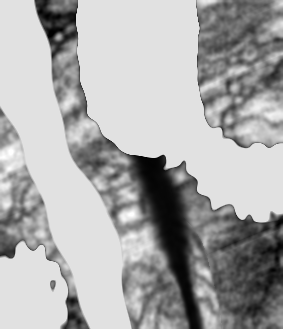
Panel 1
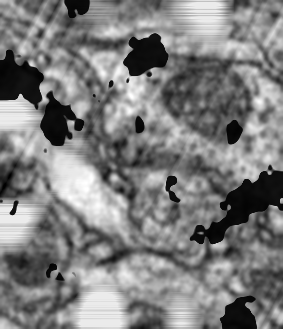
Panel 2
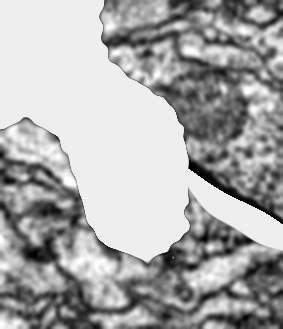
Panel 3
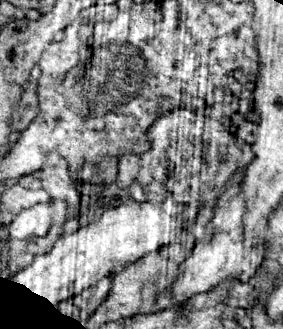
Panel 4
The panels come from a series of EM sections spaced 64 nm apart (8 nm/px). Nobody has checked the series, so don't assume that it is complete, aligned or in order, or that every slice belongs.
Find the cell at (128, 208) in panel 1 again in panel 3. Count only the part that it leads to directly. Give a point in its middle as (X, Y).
(241, 288)

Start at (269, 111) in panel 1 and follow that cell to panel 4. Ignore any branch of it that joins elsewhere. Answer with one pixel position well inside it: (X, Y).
(38, 221)

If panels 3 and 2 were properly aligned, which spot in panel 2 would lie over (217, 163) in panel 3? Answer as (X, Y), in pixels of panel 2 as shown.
(217, 158)

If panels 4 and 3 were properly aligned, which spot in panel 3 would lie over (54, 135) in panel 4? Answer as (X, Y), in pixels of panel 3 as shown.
(133, 70)

